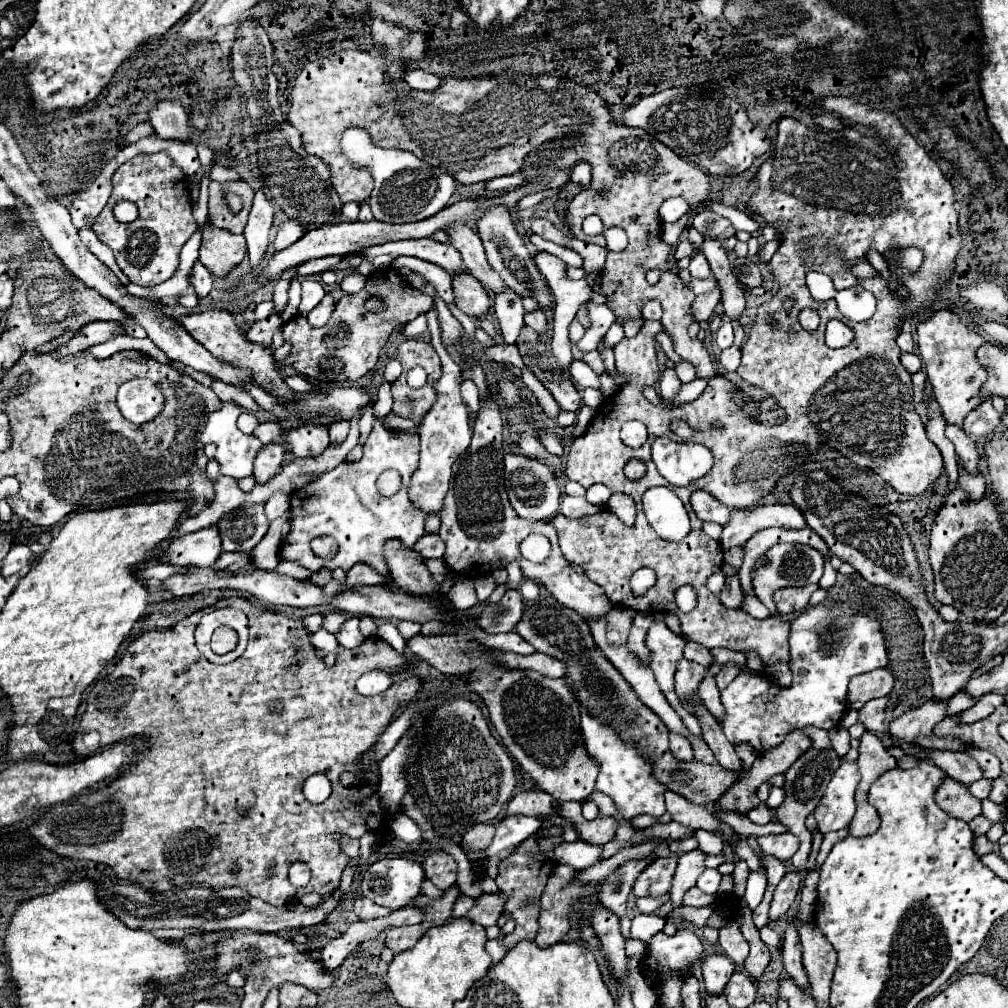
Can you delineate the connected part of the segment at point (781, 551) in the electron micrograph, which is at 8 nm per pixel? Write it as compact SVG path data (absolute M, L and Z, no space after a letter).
M780 543L766 551L764 563L752 575L752 585L754 585L756 597L762 601L772 615L775 615L777 608L772 601L774 591L778 591L782 587L806 587L810 583L818 583L822 573L824 573L824 557L820 551L816 551L814 547L808 547L808 545Z

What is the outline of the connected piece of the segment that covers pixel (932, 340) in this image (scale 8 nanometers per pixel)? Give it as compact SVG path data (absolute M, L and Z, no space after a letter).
M948 309L936 311L928 319L918 323L918 353L920 353L920 359L924 361L928 381L932 383L932 387L936 391L936 399L938 399L948 423L962 425L964 417L986 399L982 395L982 385L986 383L986 369L976 359L976 349L982 343L984 343L984 337L978 335L974 329L970 329L966 323L962 323L962 319L956 313L948 311Z

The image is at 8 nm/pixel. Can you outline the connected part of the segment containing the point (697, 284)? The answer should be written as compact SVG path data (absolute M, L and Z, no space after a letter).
M710 277L710 279L692 279L692 281L688 283L688 287L690 287L696 295L708 293L710 289L714 289L714 285L716 285L716 279L714 279L714 277Z

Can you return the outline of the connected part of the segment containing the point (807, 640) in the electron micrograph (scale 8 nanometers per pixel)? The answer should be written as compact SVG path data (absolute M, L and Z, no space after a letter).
M826 599L824 603L810 607L808 611L798 615L790 625L789 647L789 666L794 675L790 687L780 687L778 683L760 673L742 673L726 689L720 691L720 699L724 705L724 719L720 721L720 725L732 745L748 743L758 753L764 753L766 749L778 747L784 741L784 737L794 729L814 725L818 729L830 731L836 723L840 723L842 715L848 709L846 707L848 681L858 673L874 671L888 665L888 653L880 631L880 623L874 617L856 613L854 609L848 607L846 601L840 599Z

